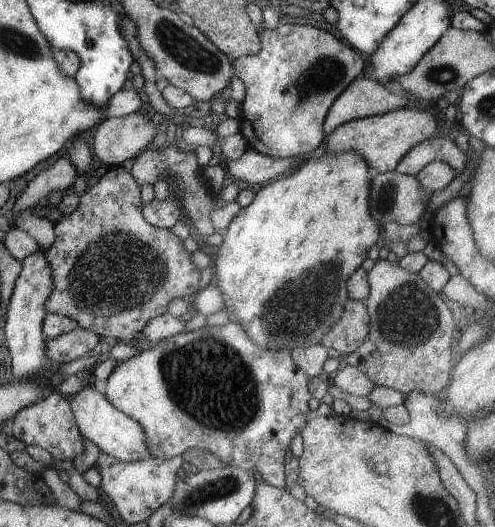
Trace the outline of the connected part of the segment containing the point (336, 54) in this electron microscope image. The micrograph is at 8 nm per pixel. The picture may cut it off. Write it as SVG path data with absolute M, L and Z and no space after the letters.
M279 24L277 28L269 29L264 27L259 30L259 40L261 49L257 54L247 57L240 57L233 61L235 70L239 74L239 78L245 84L246 96L243 102L241 102L241 112L239 112L239 130L247 142L247 148L255 150L259 154L265 156L271 156L273 158L289 158L296 157L299 154L309 154L309 152L315 150L317 147L326 140L328 133L323 130L323 124L327 118L327 114L331 109L331 106L335 103L335 100L341 96L345 89L347 89L363 72L365 68L365 62L361 58L361 54L357 50L353 50L351 46L343 44L341 40L337 40L333 34L326 32L325 30L319 30L309 25L300 26L299 24Z

